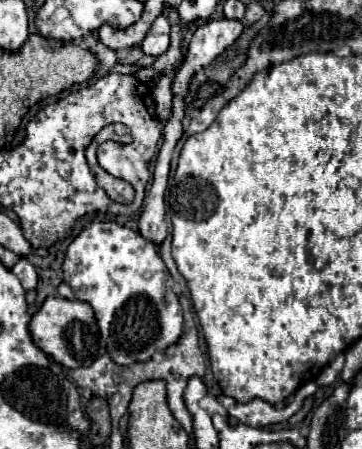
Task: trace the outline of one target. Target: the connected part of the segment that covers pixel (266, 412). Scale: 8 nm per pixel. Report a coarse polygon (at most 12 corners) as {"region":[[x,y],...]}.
{"region":[[315,382],[302,385],[285,409],[263,399],[237,403],[225,395],[217,401],[229,415],[251,427],[286,422],[318,389]]}

